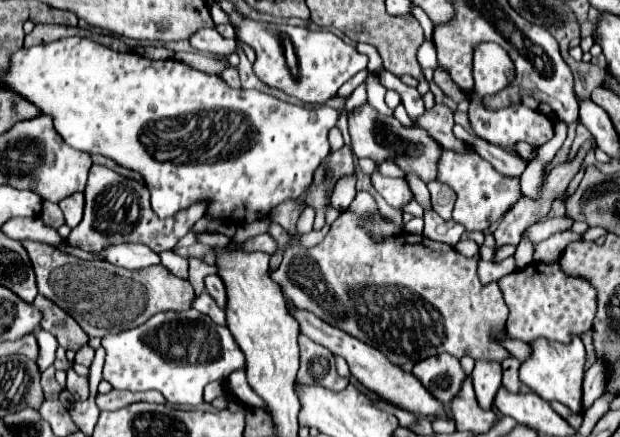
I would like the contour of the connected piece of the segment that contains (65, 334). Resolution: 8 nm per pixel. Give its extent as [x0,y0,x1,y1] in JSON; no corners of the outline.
[33,294,87,350]

